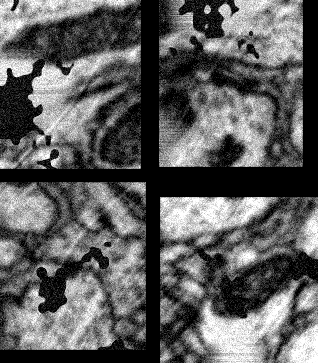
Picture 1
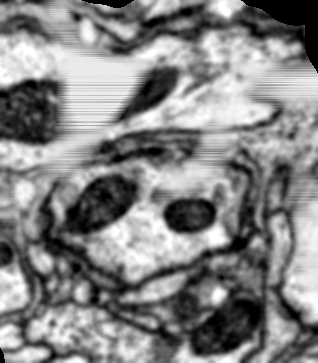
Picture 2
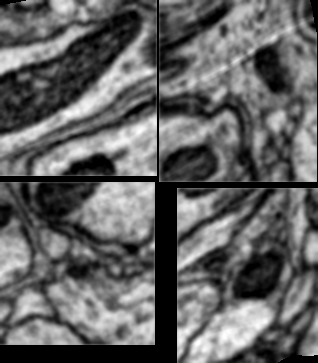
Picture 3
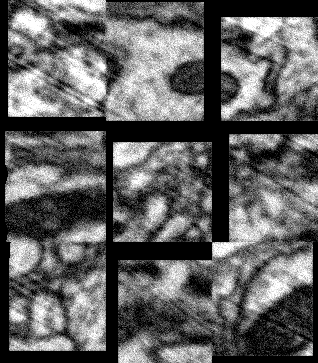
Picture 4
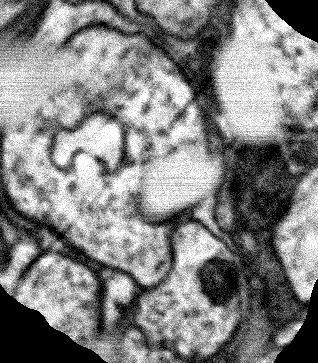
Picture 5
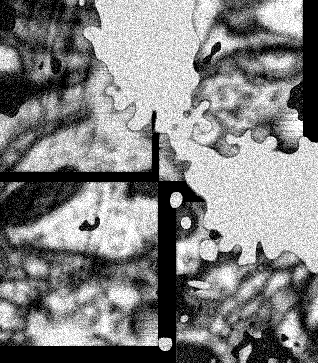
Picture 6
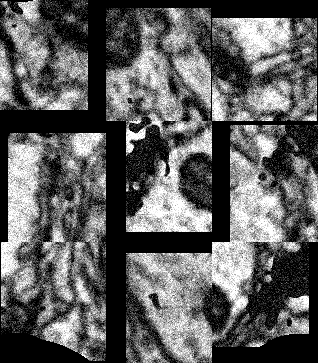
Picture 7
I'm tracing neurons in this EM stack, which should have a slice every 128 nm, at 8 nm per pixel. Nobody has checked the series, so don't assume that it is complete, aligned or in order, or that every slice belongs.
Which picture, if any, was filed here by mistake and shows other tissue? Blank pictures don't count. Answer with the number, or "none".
5

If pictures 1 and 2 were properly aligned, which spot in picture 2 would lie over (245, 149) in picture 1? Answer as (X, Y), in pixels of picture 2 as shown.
(218, 212)

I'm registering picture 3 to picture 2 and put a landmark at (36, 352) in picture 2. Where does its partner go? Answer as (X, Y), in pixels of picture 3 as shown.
(59, 315)

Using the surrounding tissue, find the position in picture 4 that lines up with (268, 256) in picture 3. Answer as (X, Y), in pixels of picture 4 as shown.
(162, 184)

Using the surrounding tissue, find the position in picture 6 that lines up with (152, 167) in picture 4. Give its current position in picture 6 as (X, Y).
(237, 298)

